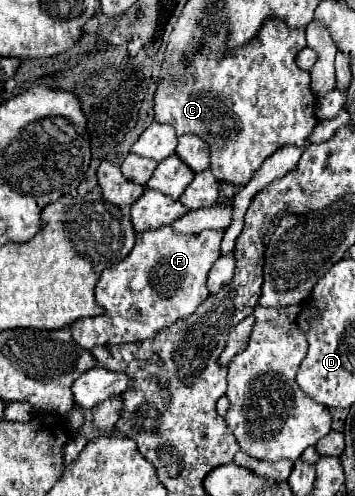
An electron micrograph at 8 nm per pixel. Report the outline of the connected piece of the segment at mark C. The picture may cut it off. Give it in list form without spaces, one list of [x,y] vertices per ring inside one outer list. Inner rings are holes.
[[[206,16],[202,26],[202,44],[200,44],[200,48],[192,54],[192,58],[186,62],[184,78],[182,78],[180,82],[174,82],[174,80],[166,78],[166,80],[162,80],[162,82],[158,84],[156,98],[154,98],[154,102],[156,102],[154,114],[156,114],[156,120],[158,120],[158,122],[164,122],[164,124],[174,126],[174,128],[176,128],[176,136],[182,136],[182,134],[196,134],[196,136],[200,136],[204,142],[208,142],[208,146],[210,146],[210,150],[212,150],[212,174],[214,174],[218,180],[222,180],[222,182],[230,182],[230,184],[236,184],[236,186],[244,186],[244,184],[250,182],[252,174],[262,166],[262,162],[264,162],[268,156],[272,156],[278,148],[290,146],[290,144],[292,144],[292,146],[300,146],[300,148],[310,146],[308,134],[312,132],[312,128],[314,128],[314,124],[316,124],[316,120],[318,120],[318,118],[316,118],[316,98],[314,98],[314,94],[312,94],[312,90],[310,90],[310,74],[304,72],[304,70],[300,70],[300,68],[296,66],[296,54],[306,46],[306,28],[290,28],[290,26],[286,26],[286,22],[282,22],[280,18],[268,18],[268,20],[262,24],[262,28],[258,30],[258,34],[256,34],[250,42],[246,42],[244,46],[238,46],[238,48],[232,48],[232,50],[230,50],[228,44],[226,44],[226,40],[228,40],[228,38],[226,38],[228,28],[222,18]]]

